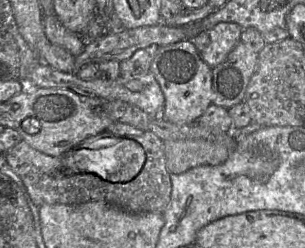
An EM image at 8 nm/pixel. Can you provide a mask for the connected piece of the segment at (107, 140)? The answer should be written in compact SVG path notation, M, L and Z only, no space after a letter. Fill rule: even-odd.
M109 132L87 140L60 157L63 159L63 173L65 175L93 173L110 182L131 181L141 172L146 161L146 153L141 144L128 137L115 136Z

